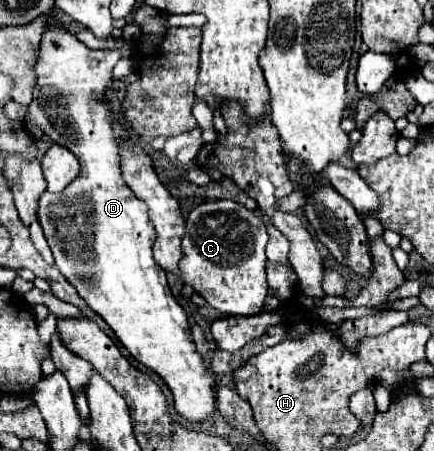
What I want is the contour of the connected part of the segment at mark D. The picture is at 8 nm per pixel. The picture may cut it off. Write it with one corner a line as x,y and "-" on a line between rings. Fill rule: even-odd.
49,20
39,44
39,60
35,64
37,84
33,90
33,102
27,108
27,122
39,126
51,142
69,148
79,164
79,176
59,194
43,192
39,198
39,222
55,258
55,266
67,278
79,296
95,310
115,332
125,350
151,372
155,372
171,390
175,412
189,422
205,422
217,410
217,378
209,374
209,364
197,352
189,320
185,310
173,298
165,270
153,260
151,248
155,230
149,222
147,206
129,190
121,178
121,158
117,158
117,140
113,138
113,114
103,104
107,90
113,82
113,66
119,58
129,58
131,40
123,50
91,50
75,34
65,30
59,20

